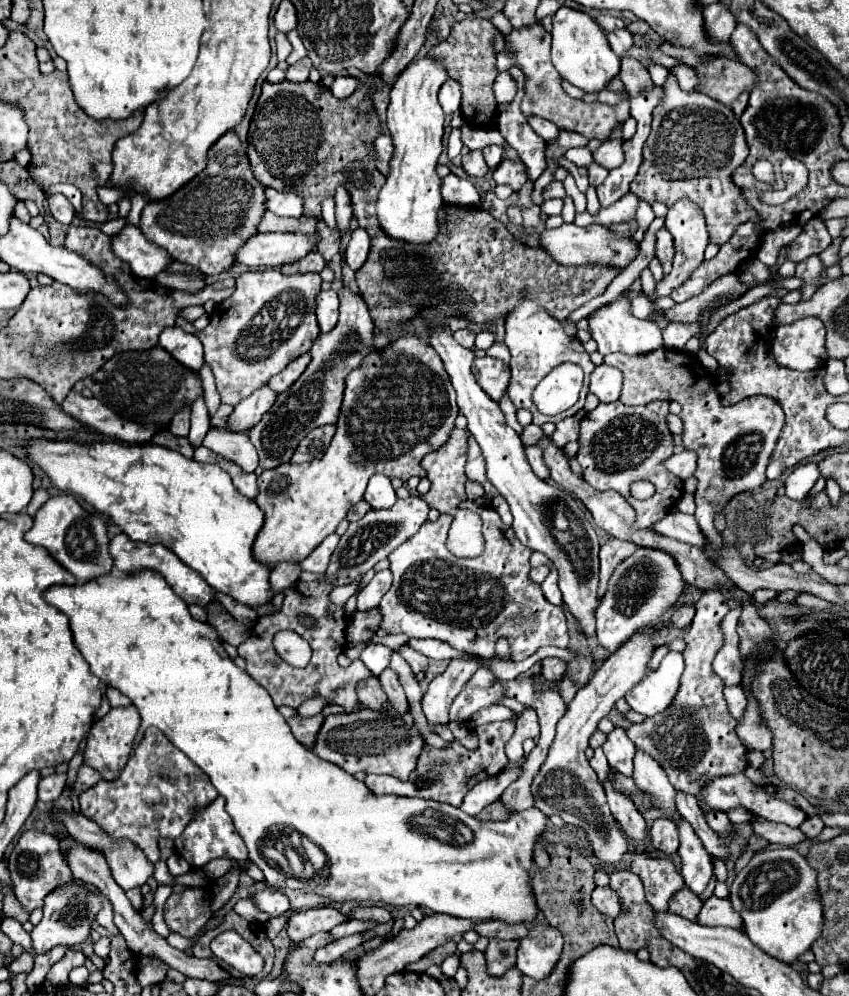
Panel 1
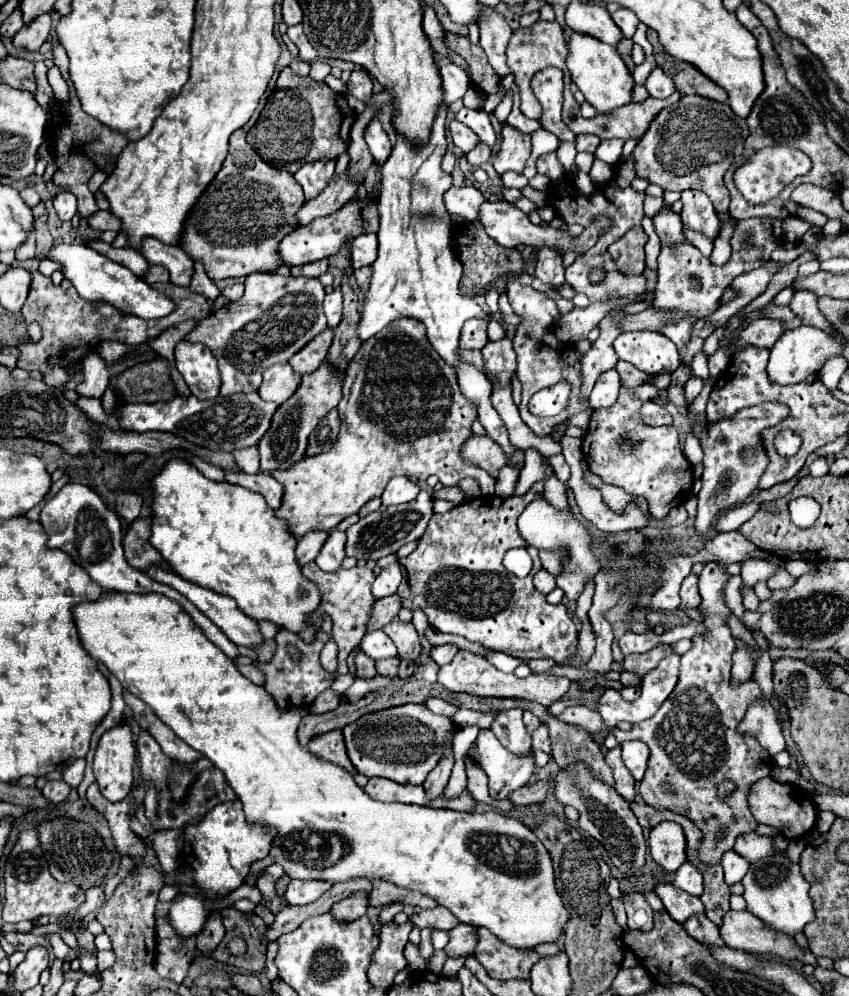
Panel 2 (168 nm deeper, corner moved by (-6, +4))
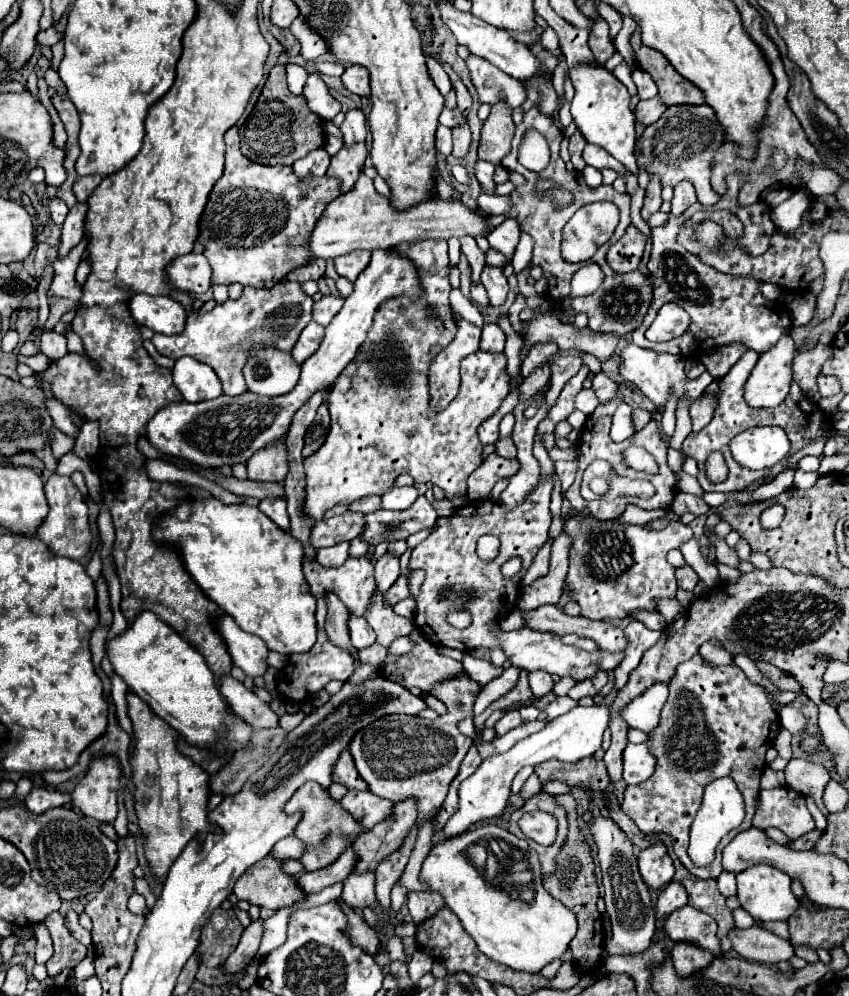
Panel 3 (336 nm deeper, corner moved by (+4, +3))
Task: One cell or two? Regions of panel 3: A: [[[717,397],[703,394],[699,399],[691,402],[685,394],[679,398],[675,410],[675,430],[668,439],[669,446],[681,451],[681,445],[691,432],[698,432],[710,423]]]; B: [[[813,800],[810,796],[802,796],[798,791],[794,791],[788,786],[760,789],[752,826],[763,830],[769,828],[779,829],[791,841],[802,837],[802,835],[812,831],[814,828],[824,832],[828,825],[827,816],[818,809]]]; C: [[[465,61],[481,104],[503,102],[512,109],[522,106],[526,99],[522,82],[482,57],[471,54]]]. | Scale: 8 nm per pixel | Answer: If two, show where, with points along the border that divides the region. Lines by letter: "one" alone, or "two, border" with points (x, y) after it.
A: two, border (691, 402), (688, 413), (692, 431)
B: two, border (804, 796), (805, 805), (812, 816), (815, 827)
C: one

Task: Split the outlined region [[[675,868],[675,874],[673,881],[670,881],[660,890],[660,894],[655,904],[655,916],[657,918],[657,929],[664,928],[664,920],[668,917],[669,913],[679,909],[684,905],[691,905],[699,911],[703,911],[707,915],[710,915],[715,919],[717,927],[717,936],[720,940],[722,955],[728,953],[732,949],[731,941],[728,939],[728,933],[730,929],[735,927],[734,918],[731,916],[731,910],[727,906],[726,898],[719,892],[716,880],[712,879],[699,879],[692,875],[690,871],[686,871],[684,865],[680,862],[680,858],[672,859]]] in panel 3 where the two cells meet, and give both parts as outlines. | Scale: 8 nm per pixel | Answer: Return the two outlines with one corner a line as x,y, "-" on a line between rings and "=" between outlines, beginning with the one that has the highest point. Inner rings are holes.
680,858
672,859
675,868
674,881
683,885
688,893
688,904
699,911
703,911
715,919
717,936
720,940
722,955
732,949
731,941
728,939
730,929
735,927
731,910
727,906
726,898
719,892
716,880
699,879
686,871
=
670,881
660,890
655,904
655,916
657,918
657,929
664,928
664,920
669,913
688,904
688,893
682,884

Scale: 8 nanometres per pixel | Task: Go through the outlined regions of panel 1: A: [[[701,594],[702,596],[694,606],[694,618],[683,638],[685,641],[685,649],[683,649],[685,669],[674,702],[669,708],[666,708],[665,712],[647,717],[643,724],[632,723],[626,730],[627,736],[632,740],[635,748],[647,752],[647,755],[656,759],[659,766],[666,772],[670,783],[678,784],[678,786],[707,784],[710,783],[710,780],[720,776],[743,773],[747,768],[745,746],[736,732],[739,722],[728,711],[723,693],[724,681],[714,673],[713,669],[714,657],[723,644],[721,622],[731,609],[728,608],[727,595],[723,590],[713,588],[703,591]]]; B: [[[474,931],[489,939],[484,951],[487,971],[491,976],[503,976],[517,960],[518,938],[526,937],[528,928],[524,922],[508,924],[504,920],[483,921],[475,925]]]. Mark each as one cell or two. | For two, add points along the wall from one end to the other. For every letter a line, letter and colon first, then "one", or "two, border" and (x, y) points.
A: one
B: two, border (489, 939), (491, 937), (516, 939)

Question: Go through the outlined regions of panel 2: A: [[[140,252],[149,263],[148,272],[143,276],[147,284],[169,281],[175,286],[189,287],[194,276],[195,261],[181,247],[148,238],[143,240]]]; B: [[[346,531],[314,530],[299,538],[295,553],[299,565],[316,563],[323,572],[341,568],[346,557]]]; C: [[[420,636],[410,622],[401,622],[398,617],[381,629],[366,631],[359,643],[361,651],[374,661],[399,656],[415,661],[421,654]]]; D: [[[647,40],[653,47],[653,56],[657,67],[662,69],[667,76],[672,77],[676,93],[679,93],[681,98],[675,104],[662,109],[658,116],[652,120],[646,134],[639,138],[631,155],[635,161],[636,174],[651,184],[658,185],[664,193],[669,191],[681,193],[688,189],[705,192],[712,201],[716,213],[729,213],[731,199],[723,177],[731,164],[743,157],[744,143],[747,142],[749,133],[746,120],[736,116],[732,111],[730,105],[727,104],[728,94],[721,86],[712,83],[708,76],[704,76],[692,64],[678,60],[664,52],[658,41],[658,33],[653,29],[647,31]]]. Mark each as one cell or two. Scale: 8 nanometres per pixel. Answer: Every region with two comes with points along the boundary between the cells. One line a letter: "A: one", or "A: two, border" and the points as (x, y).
A: two, border (149, 263), (163, 265), (166, 268), (169, 280)
B: two, border (329, 531), (327, 538), (319, 549), (319, 554), (313, 561)
C: two, border (381, 628), (395, 645), (397, 655)
D: two, border (681, 97), (686, 94), (697, 94), (714, 101), (726, 103)

